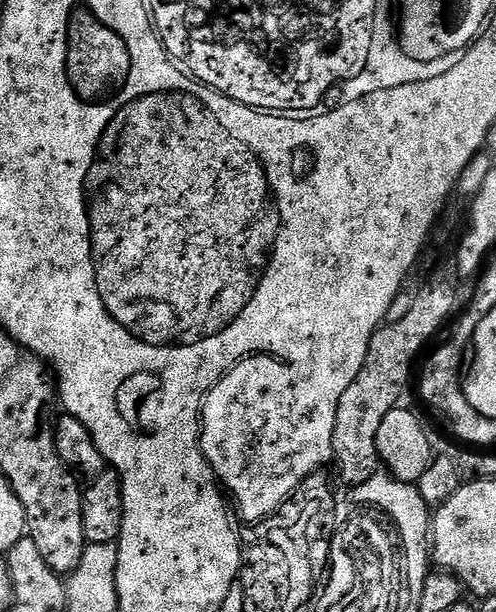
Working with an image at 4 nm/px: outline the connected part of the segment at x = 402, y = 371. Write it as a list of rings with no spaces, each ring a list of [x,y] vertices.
[[[454,261],[443,263],[433,271],[429,280],[415,292],[411,312],[396,324],[385,322],[377,327],[369,345],[369,355],[359,376],[339,400],[335,416],[333,457],[335,467],[349,488],[367,484],[371,476],[382,469],[383,463],[376,448],[376,436],[387,414],[399,406],[401,393],[413,374],[413,365],[426,353],[425,345],[445,326],[445,321],[456,315],[457,286],[461,273]]]

